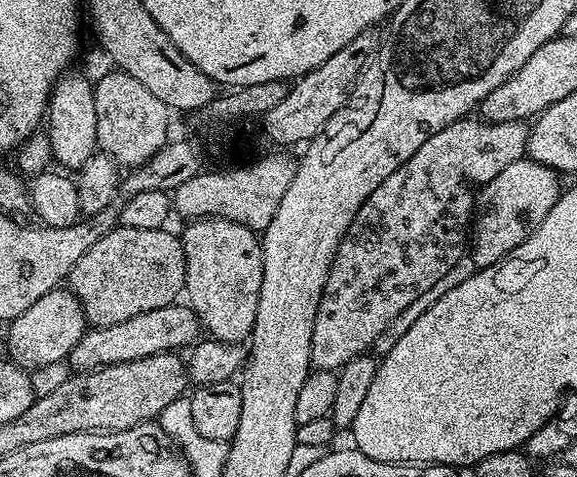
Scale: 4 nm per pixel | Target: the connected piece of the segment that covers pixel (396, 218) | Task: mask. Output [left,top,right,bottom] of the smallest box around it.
[311,118,530,372]

